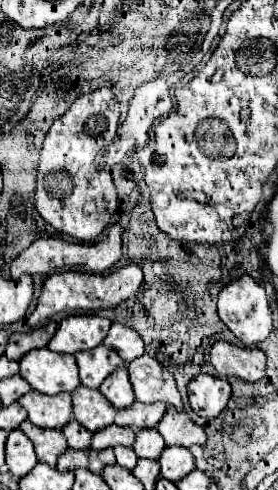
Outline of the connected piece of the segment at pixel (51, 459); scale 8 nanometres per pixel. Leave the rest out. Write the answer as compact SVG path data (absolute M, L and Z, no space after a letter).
M25 420L19 426L19 430L23 430L25 436L33 442L39 462L45 462L49 466L57 466L59 454L63 454L67 450L67 442L65 442L65 438L63 438L63 434L59 430L37 428L29 420Z

